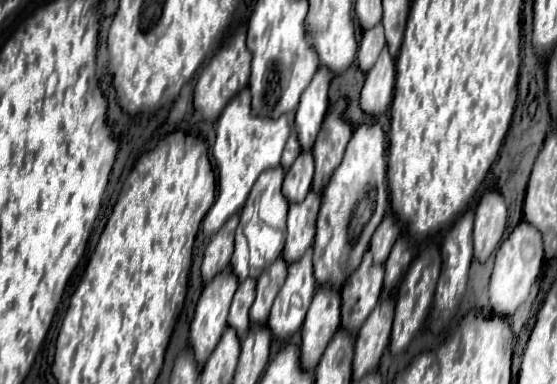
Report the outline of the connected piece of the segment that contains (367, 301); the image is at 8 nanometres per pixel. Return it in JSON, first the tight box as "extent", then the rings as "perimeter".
{"extent":[341,251,383,335],"perimeter":[[[369,251],[363,257],[363,263],[357,271],[351,273],[347,279],[347,285],[341,289],[341,329],[357,335],[363,327],[365,319],[375,309],[379,297],[381,297],[381,285],[383,285],[383,265],[373,265]]]}

